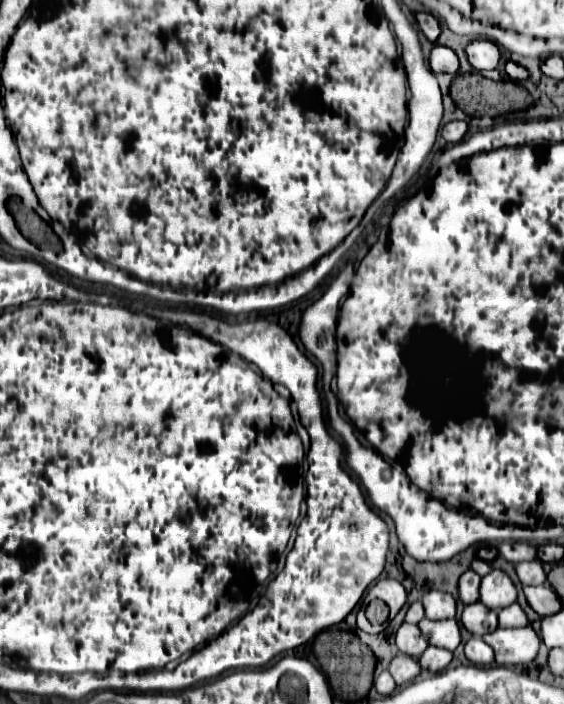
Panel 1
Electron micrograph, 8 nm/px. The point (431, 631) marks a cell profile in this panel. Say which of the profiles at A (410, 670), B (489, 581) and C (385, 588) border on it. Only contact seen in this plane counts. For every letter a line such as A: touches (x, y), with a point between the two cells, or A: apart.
A: apart
B: apart
C: apart

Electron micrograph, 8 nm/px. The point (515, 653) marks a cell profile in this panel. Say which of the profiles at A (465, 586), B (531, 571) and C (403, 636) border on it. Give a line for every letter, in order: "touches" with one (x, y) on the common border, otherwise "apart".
A: apart
B: apart
C: apart

